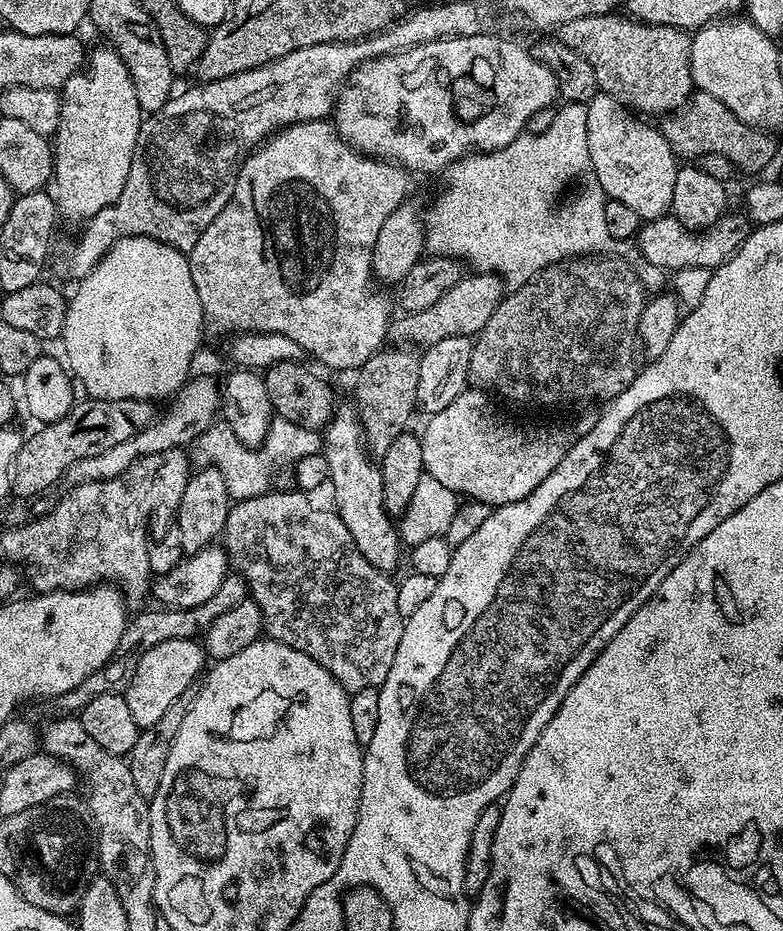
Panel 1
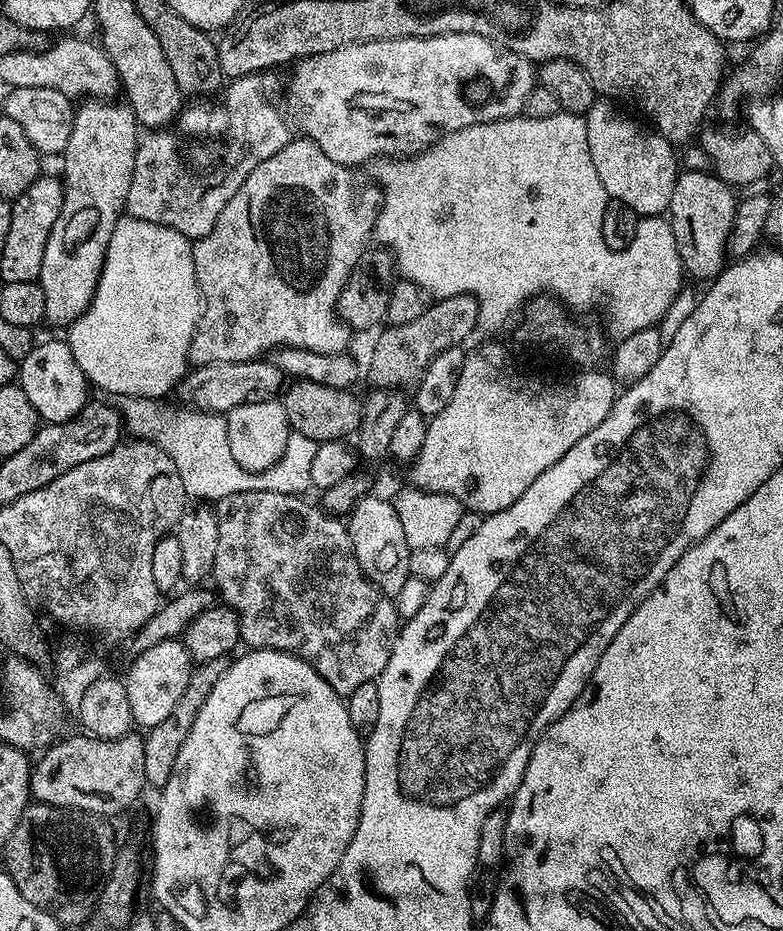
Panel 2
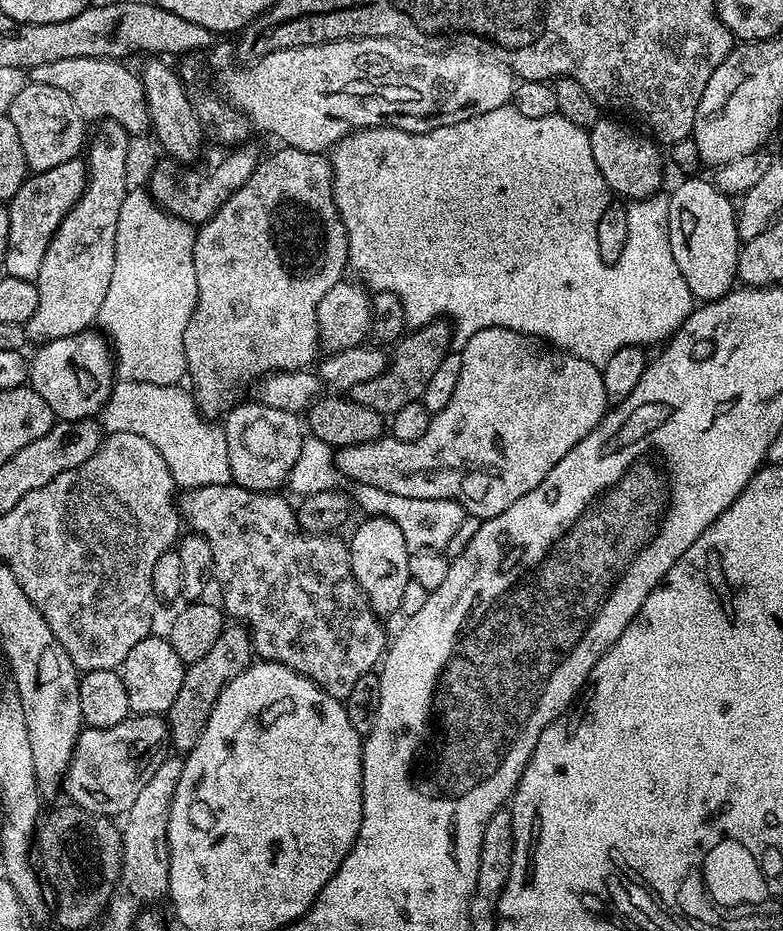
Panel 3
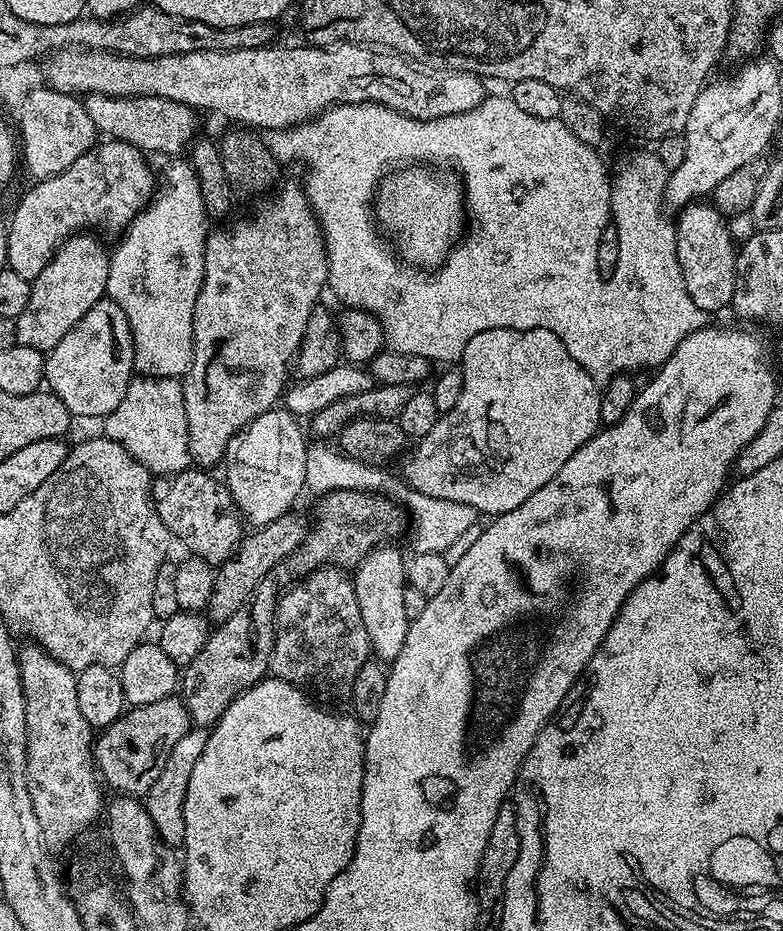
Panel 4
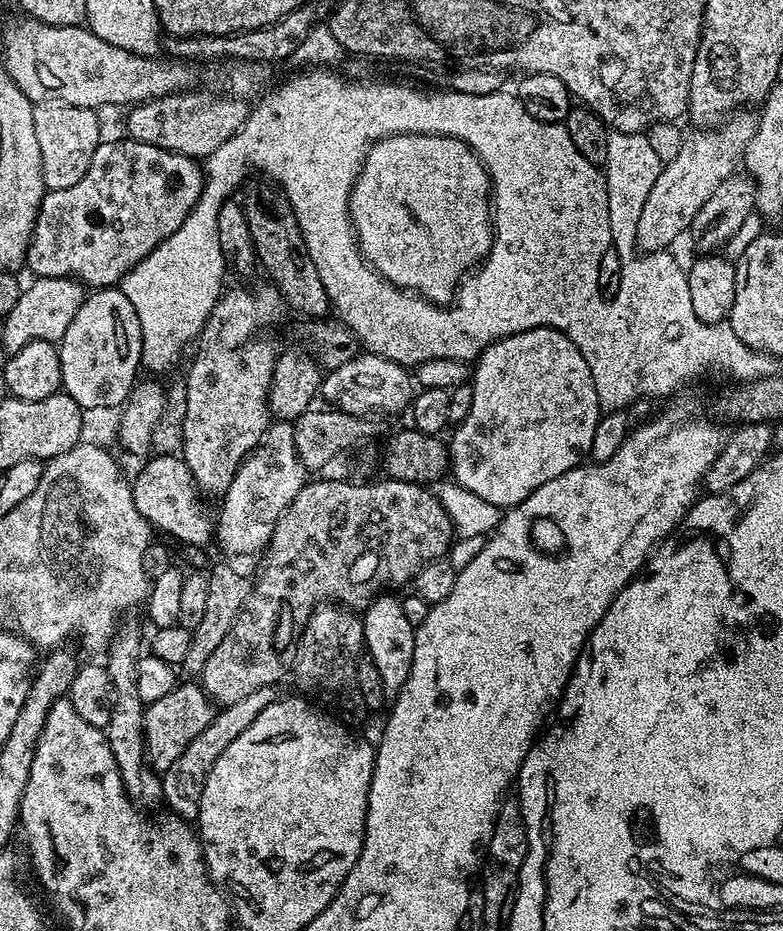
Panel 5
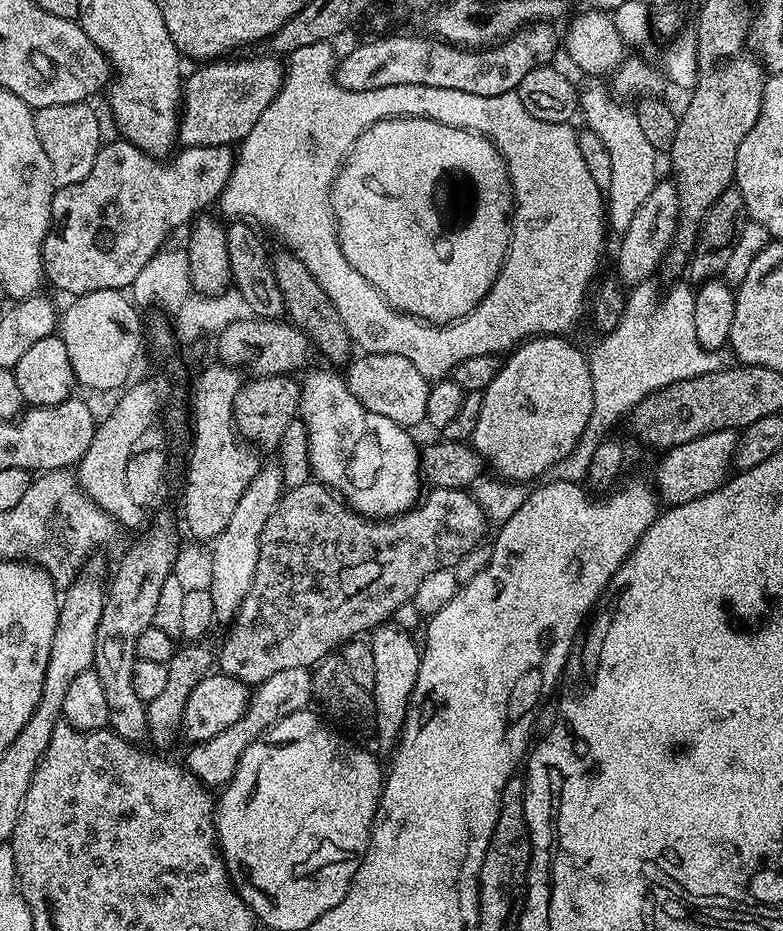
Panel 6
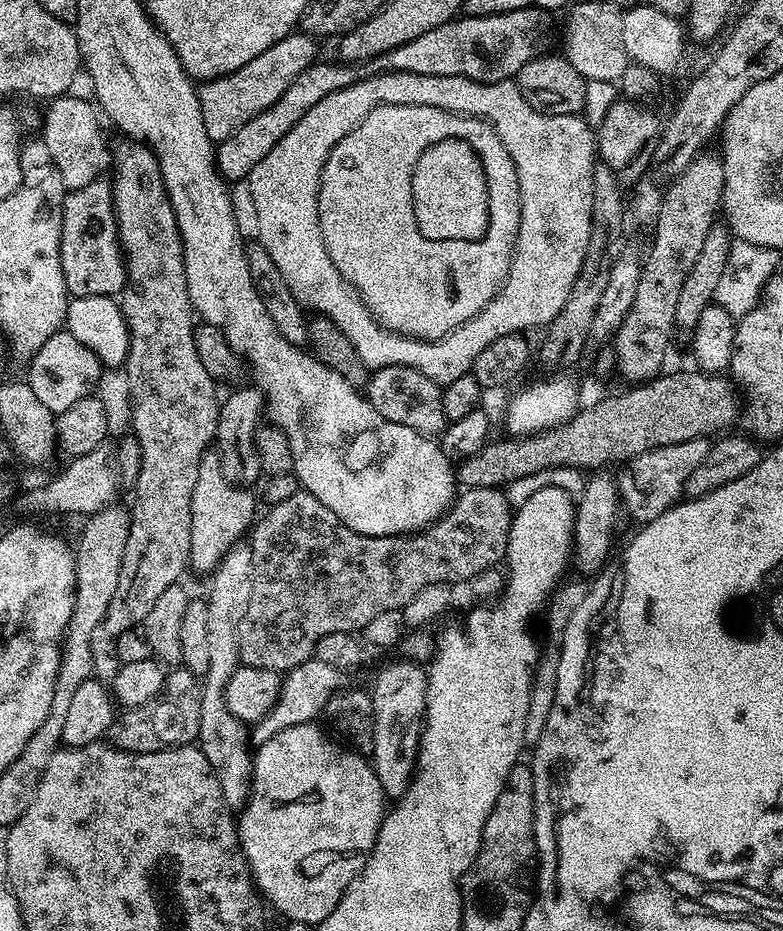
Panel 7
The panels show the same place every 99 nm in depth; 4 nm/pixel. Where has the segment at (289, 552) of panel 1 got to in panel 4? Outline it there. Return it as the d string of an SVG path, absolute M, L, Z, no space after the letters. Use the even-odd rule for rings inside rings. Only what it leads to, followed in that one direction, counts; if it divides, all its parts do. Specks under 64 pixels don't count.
M191 466L172 475L157 475L152 482L152 504L169 533L175 539L177 536L191 555L219 566L237 551L246 528L227 484L223 479L215 480L208 472L211 471ZM325 566L307 573L303 580L304 584L294 585L292 592L286 593L276 604L274 620L277 625L284 624L284 628L275 629L268 671L275 679L294 684L301 690L313 688L328 696L351 693L358 670L362 670L362 666L370 658L372 643L366 634L366 626L362 626L362 610L358 606L349 573L335 566Z

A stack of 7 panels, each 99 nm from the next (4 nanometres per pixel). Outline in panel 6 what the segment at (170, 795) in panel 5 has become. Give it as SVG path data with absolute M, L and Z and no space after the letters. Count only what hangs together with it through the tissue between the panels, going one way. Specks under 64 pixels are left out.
M309 669L278 670L278 674L270 674L270 678L255 685L248 701L248 709L238 718L238 722L234 722L234 726L226 726L226 730L214 734L214 738L201 740L189 747L192 749L189 750L186 761L188 771L209 789L219 789L232 779L236 764L242 758L246 746L250 746L250 742L259 740L260 735L274 722L307 709L311 700L312 672Z

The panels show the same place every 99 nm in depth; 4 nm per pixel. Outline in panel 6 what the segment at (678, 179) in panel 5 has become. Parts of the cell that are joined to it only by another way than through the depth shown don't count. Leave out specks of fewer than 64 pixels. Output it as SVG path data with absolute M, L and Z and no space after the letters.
M665 178L656 182L646 197L646 202L639 206L623 235L619 237L620 249L616 252L615 275L621 285L635 286L653 279L652 271L661 267L664 257L673 245L676 226L680 223L680 203L675 183Z

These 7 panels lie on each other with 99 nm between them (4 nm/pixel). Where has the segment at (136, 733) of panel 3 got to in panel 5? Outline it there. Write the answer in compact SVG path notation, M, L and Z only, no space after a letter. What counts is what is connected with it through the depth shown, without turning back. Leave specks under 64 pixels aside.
M192 682L192 684L177 683L176 688L170 690L170 694L166 694L166 698L158 698L158 702L147 705L144 710L144 738L146 760L151 771L163 774L172 765L174 758L178 758L178 754L182 754L182 750L186 750L188 743L194 738L198 738L198 734L202 734L202 730L206 730L206 726L210 726L213 715L212 701L196 682Z

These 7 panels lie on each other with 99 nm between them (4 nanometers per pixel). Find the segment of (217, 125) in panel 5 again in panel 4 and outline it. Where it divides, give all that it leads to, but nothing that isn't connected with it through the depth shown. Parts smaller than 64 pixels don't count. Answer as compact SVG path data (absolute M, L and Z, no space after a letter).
M94 96L84 100L86 114L94 122L97 133L121 140L140 152L157 152L160 158L176 158L193 143L196 132L197 109L182 102L170 102L157 96Z

